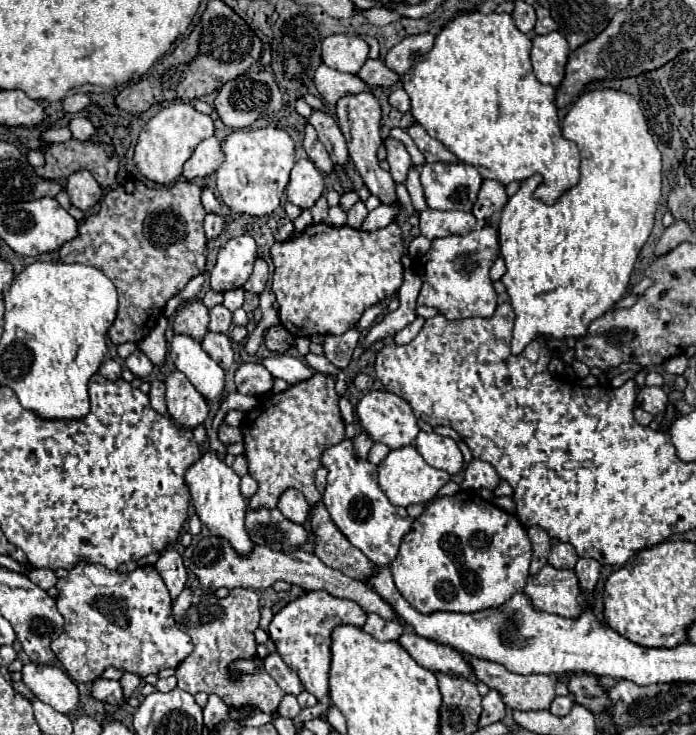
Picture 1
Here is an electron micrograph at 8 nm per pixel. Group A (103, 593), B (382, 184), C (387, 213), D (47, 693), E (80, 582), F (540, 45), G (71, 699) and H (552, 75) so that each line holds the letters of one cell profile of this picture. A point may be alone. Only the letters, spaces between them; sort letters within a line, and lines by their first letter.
A E
B
C
D G
F H

